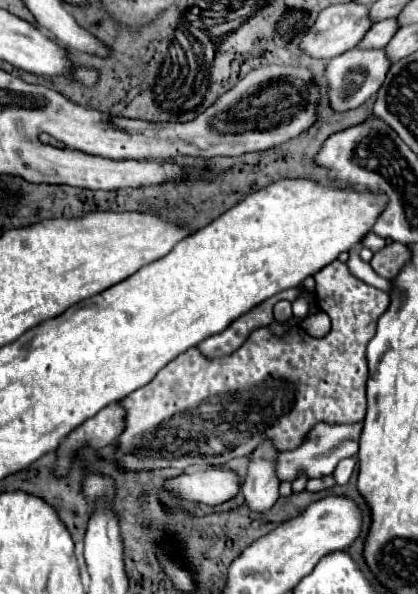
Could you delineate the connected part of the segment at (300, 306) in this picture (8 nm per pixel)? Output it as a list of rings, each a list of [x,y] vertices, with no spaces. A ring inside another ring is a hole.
[[[304,290],[304,294],[292,304],[292,312],[294,312],[296,318],[304,318],[304,316],[308,314],[308,300],[310,300],[310,298],[312,298],[312,294]]]

